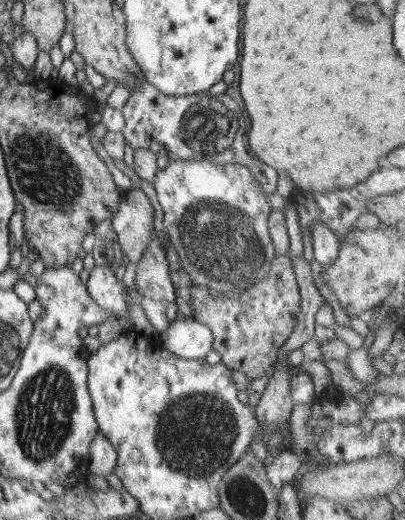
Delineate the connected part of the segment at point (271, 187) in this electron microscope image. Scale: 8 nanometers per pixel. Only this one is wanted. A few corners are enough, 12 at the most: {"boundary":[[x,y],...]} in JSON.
{"boundary":[[138,78],[124,140],[170,161],[242,164],[277,171],[240,136],[238,90],[165,96]]}

